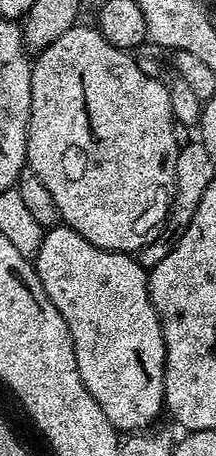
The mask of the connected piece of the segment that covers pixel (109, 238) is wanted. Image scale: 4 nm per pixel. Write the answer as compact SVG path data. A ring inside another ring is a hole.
M77 26L66 30L58 42L35 57L32 64L32 109L28 123L28 159L27 167L42 178L46 190L50 190L54 198L54 206L58 206L60 219L69 228L73 228L86 242L111 252L139 253L141 248L155 240L165 220L168 208L172 204L172 196L176 193L176 153L178 147L174 142L173 129L175 120L170 110L170 94L168 84L163 79L147 77L136 65L135 59L125 49L115 48L95 27Z

